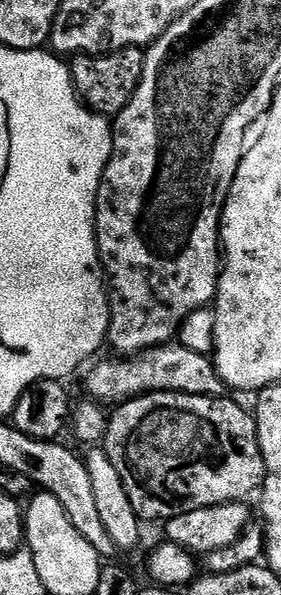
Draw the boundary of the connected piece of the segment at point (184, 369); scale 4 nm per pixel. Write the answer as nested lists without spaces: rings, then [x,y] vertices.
[[[179,342],[159,344],[156,348],[139,352],[137,356],[112,359],[116,360],[97,359],[87,369],[88,377],[84,380],[84,388],[88,391],[85,393],[101,406],[119,406],[148,392],[177,392],[191,396],[218,397],[223,397],[226,392],[226,386],[215,363],[208,356],[198,354]]]

